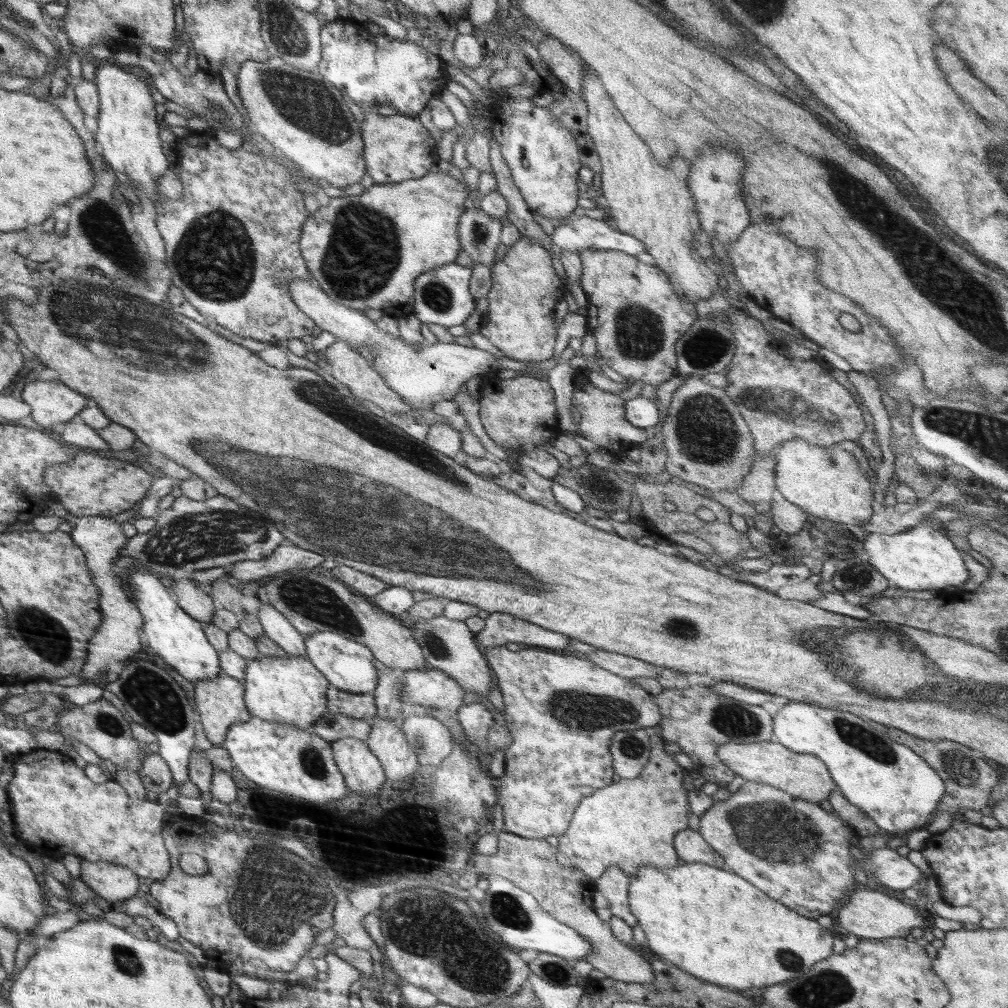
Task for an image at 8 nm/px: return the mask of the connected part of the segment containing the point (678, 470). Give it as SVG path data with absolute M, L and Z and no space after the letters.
M690 377L672 395L668 417L663 423L663 445L667 452L665 470L680 481L722 492L736 490L753 465L753 438L738 407L723 388Z

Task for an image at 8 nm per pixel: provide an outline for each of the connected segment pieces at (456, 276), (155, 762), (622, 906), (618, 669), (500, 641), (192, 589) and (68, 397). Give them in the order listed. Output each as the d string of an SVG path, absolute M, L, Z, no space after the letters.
M458 263L443 264L428 272L423 272L416 278L414 285L414 300L412 314L422 323L441 324L446 329L450 326L463 324L475 309L477 300L470 294L469 280L472 269Z
M156 751L144 759L139 775L151 797L157 797L162 792L166 792L172 783L171 770Z
M609 866L604 870L604 874L595 882L597 892L600 892L608 901L608 910L634 927L637 924L636 916L632 914L629 907L629 886L630 879L624 870L617 866Z
M598 650L598 652L584 653L584 656L595 665L598 664L608 672L623 676L628 680L638 677L656 679L660 672L660 669L654 664L625 654L618 654L616 651L604 652L604 650Z
M504 612L490 614L485 619L484 628L475 635L475 640L486 649L515 642L556 650L556 648L569 648L570 639L560 636L559 632L546 630L537 624L516 619Z
M186 575L186 581L182 583L175 583L174 579L168 581L184 612L191 614L195 620L200 620L202 624L212 622L217 605L210 595L204 593L188 575Z
M36 380L26 383L22 390L22 401L31 409L34 422L40 426L53 428L58 423L68 423L75 419L88 400L70 390L70 387L60 381L41 382Z

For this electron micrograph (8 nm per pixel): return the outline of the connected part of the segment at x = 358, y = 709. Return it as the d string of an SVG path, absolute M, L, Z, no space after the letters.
M332 684L327 690L327 710L360 719L371 719L377 714L373 693L350 693Z

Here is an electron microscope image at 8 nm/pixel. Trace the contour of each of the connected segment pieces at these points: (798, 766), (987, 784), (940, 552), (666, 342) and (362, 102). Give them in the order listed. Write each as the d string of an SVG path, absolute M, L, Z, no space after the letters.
M776 740L754 743L724 743L716 749L717 757L734 772L750 782L769 784L790 796L820 803L838 790L827 766L812 754L798 754Z
M890 728L888 734L892 740L911 748L920 758L923 758L944 781L945 793L937 804L937 811L963 814L968 810L980 811L987 806L992 789L999 786L998 774L990 764L984 761L986 756L977 750L952 740L942 740L942 742L922 740L916 736L908 736L906 732L900 732L896 728L894 730Z
M918 524L904 532L893 534L868 534L863 542L863 549L868 553L868 562L890 585L898 590L941 591L946 586L957 586L966 582L970 576L963 561L963 553L948 539L942 530Z
M580 250L582 274L579 284L587 294L586 333L594 336L602 362L630 382L641 380L658 387L672 379L677 371L676 342L688 333L698 316L694 303L678 296L665 275L656 265L646 264L621 250Z
M338 19L327 23L320 35L323 45L322 58L316 72L322 78L331 82L339 91L365 112L386 105L395 106L404 116L416 117L427 106L427 102L434 96L441 94L449 83L450 76L446 71L447 63L439 56L430 53L412 41L396 40L389 36L372 36L364 26L355 26L354 21Z

